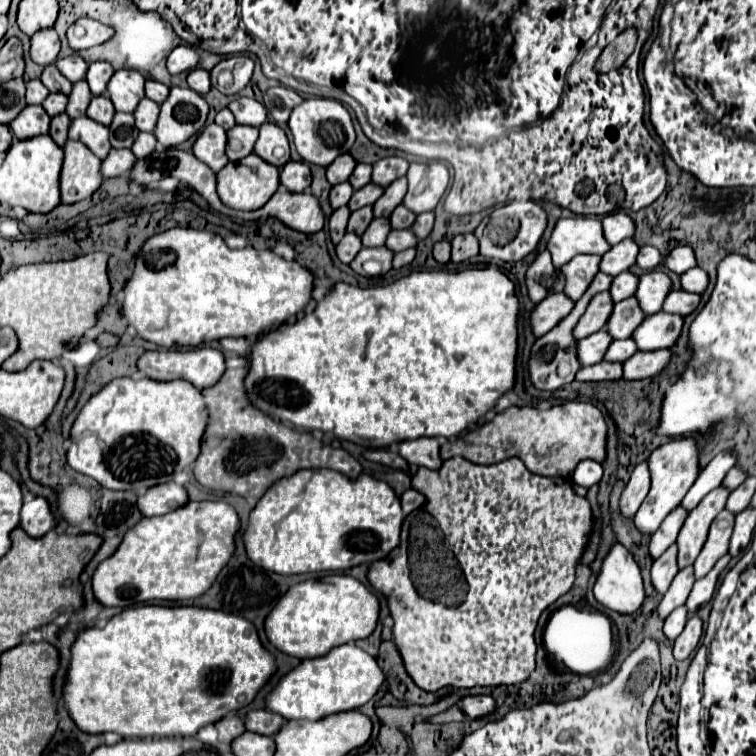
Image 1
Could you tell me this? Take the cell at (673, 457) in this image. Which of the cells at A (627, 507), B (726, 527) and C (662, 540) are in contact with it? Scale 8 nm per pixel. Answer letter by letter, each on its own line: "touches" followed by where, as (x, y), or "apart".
A: touches (648, 490)
B: apart
C: touches (665, 517)

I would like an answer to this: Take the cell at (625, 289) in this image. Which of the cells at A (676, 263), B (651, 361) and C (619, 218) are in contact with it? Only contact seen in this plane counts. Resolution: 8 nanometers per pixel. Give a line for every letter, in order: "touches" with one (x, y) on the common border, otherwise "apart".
A: apart
B: apart
C: apart

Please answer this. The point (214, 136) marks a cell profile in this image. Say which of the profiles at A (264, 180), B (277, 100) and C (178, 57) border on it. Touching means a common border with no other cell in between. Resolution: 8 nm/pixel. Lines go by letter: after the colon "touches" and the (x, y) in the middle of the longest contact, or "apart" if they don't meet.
A: touches (223, 167)
B: apart
C: apart

